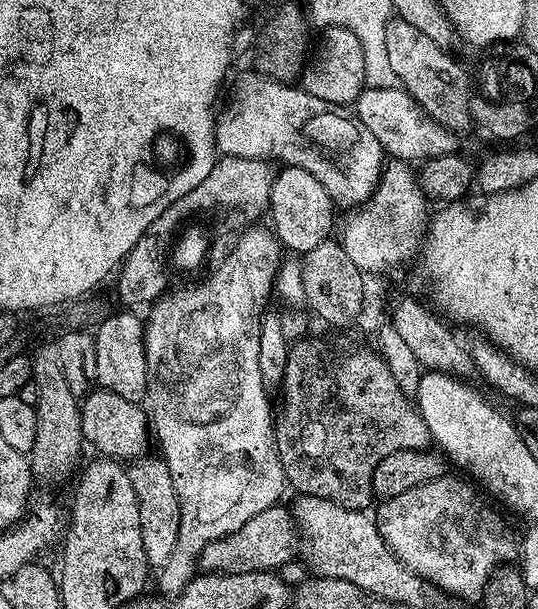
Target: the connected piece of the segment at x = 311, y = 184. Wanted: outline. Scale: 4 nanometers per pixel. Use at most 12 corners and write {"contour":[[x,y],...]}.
{"contour":[[283,166],[268,216],[287,252],[331,238],[336,206],[305,169]]}

